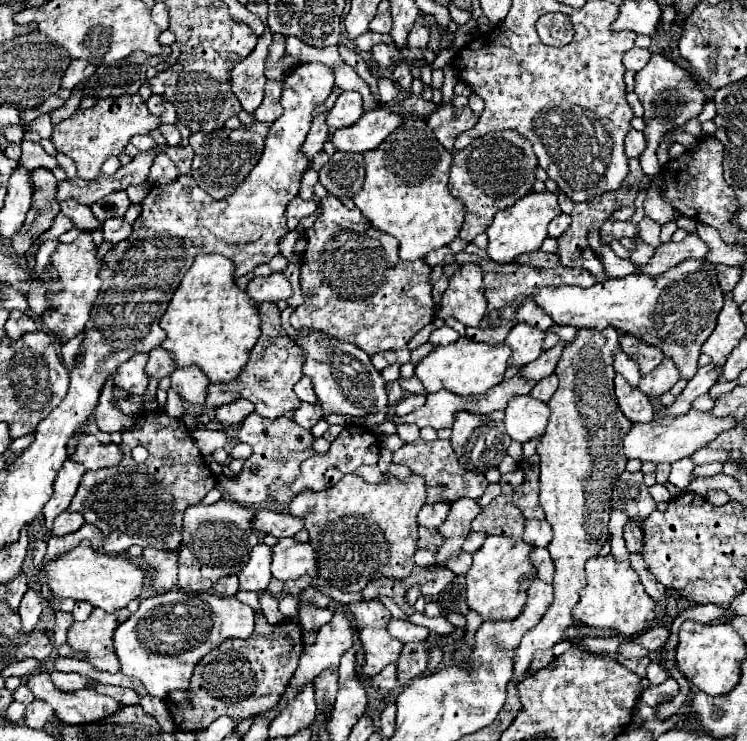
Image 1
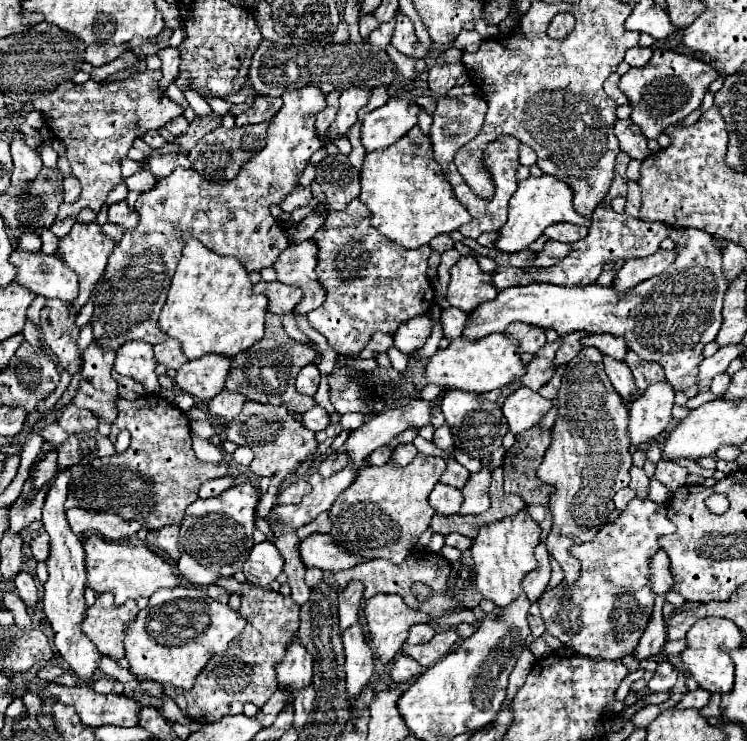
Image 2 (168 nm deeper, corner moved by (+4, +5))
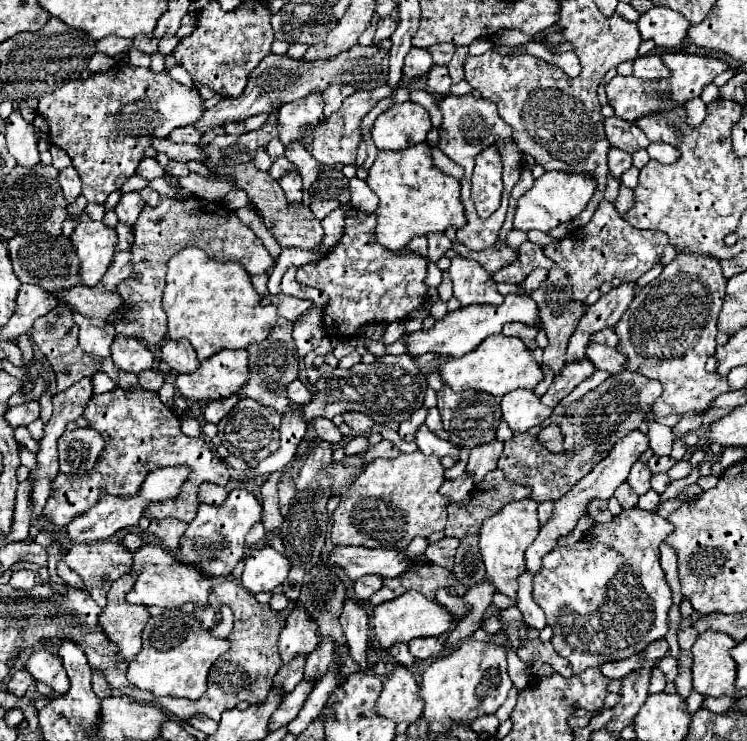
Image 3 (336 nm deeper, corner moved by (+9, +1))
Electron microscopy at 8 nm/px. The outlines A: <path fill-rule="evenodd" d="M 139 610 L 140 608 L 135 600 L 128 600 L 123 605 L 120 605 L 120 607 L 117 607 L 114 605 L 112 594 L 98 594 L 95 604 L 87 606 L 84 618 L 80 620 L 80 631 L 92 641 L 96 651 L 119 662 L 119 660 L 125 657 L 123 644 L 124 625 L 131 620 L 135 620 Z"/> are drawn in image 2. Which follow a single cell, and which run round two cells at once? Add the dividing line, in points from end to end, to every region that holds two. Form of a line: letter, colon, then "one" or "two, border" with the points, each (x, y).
A: one

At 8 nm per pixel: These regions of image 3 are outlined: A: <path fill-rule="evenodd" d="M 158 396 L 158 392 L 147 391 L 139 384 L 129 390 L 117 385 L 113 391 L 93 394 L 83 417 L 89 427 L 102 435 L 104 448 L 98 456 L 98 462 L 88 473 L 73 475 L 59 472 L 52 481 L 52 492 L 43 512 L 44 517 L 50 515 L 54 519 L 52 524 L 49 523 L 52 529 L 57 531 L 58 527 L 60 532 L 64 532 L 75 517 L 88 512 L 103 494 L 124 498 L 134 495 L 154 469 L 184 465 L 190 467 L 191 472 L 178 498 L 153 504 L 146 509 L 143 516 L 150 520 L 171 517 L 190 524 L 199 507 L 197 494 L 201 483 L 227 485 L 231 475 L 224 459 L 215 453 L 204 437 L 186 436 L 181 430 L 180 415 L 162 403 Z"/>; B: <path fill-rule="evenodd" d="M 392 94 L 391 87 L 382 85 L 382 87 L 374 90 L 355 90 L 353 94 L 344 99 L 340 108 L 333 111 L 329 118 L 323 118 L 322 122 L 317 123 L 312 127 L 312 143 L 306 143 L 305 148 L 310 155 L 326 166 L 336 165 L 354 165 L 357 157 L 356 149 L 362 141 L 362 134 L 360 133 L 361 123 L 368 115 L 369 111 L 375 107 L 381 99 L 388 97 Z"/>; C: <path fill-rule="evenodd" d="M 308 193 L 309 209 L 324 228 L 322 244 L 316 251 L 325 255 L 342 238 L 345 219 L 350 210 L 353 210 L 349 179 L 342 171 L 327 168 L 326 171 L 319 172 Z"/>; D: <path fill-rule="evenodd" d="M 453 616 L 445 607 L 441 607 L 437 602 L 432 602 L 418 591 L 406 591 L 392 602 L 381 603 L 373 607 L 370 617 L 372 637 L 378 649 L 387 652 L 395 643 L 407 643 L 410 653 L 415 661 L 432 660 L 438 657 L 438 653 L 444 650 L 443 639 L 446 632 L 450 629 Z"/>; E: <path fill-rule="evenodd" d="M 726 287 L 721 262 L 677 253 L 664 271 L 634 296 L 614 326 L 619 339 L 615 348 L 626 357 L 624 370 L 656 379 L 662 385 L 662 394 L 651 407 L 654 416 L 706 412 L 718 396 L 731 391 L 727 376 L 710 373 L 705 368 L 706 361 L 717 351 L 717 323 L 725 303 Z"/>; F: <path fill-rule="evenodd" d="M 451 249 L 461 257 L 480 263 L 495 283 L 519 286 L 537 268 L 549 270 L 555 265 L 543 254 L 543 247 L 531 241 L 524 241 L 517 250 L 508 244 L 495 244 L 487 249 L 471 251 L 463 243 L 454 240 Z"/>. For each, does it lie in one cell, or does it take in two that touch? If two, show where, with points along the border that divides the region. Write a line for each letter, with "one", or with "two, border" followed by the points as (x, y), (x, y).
A: one
B: one
C: two, border (350, 202), (338, 206), (320, 221)
D: two, border (441, 638), (437, 636), (421, 636), (412, 638), (407, 643)
E: one
F: two, border (517, 250), (516, 257), (511, 262), (491, 275)

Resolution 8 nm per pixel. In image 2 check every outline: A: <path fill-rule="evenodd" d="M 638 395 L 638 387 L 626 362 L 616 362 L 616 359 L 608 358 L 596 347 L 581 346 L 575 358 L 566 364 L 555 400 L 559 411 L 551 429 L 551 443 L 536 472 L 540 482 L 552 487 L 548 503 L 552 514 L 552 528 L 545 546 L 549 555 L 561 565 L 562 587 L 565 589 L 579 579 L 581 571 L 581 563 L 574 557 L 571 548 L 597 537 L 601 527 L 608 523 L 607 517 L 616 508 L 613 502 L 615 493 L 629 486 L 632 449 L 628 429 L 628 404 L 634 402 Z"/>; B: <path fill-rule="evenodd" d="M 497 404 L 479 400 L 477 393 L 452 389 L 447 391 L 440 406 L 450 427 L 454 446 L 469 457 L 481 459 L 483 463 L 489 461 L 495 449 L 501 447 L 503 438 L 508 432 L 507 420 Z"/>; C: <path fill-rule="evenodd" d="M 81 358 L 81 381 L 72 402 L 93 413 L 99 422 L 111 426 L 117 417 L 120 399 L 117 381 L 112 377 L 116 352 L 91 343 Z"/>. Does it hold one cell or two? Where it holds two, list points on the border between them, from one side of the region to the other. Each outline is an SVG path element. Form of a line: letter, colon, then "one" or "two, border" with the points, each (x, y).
A: two, border (605, 355), (602, 359), (604, 373), (614, 390), (628, 403)
B: one
C: one

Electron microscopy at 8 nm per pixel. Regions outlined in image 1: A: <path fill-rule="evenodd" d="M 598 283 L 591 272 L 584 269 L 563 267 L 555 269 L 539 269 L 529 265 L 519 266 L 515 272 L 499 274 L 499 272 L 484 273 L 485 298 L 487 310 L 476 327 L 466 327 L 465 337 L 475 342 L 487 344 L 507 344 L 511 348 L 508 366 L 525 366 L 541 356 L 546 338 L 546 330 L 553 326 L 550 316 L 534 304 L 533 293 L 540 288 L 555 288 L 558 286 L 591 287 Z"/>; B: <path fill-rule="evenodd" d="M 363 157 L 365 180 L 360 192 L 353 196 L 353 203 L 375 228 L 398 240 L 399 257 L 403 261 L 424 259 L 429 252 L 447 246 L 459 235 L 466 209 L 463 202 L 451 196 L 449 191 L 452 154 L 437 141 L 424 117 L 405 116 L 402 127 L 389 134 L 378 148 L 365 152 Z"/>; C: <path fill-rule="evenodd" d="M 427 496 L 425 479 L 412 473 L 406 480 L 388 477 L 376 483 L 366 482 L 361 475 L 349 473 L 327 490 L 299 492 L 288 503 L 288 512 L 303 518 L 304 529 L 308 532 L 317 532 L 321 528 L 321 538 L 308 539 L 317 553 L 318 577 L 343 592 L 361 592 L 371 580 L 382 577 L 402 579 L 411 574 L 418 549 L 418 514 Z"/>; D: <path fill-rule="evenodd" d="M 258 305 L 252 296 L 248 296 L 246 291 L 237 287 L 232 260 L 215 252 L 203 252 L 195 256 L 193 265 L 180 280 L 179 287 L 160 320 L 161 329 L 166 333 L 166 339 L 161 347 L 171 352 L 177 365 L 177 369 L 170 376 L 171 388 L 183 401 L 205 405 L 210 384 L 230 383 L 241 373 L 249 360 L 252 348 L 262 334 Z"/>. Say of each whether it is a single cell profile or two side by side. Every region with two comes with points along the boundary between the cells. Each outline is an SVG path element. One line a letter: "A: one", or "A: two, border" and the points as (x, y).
A: two, border (545, 331), (536, 324), (519, 321), (507, 333), (504, 342)
B: one
C: one
D: two, border (177, 367), (195, 364), (211, 383)

